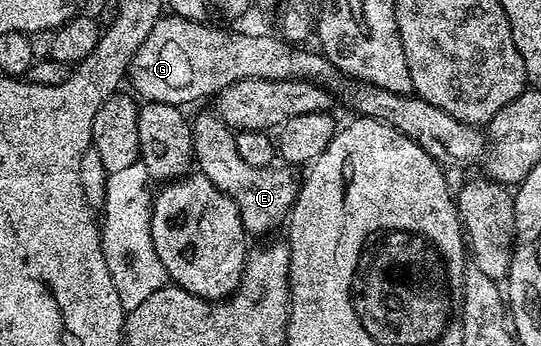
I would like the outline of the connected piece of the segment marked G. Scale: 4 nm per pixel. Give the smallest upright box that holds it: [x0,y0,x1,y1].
[127,16,486,166]

